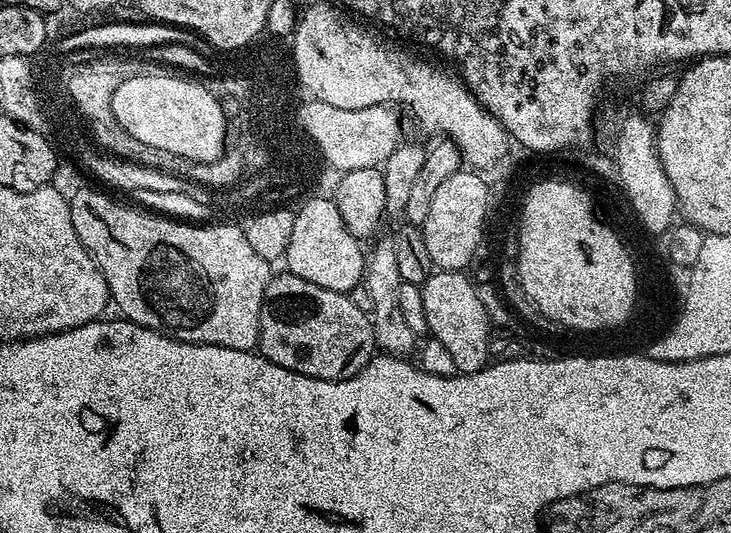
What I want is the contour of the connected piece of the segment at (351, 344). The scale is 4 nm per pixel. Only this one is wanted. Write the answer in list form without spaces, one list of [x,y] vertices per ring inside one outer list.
[[[283,275],[269,279],[260,306],[258,344],[273,360],[271,363],[288,370],[297,368],[312,376],[308,378],[329,382],[345,374],[359,373],[369,363],[374,347],[365,309],[357,306],[351,295],[319,288],[301,276]]]

